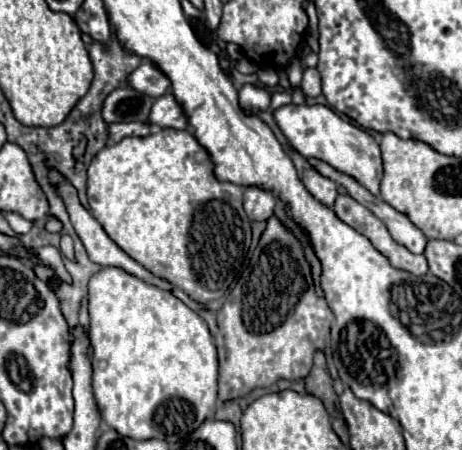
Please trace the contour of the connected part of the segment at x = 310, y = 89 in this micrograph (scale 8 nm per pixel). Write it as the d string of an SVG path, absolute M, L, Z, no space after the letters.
M307 67L303 71L303 81L301 81L301 89L307 97L317 97L321 93L321 75L315 67Z

